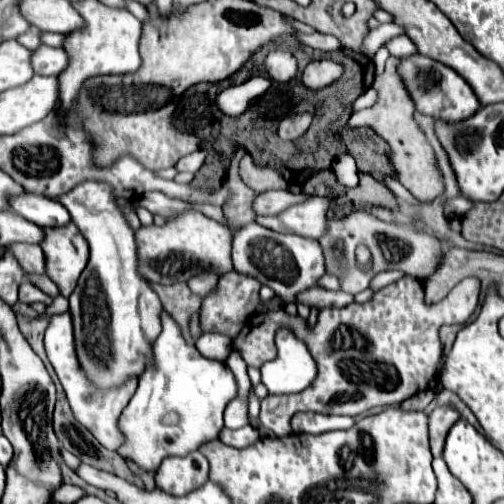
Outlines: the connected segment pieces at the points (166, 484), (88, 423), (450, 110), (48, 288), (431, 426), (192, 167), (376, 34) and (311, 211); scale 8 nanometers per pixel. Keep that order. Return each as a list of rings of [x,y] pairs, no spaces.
[[[200,451],[186,457],[170,457],[156,471],[156,487],[168,495],[182,497],[208,481],[208,461]]]
[[[70,313],[50,317],[50,325],[46,329],[44,343],[46,343],[48,359],[50,359],[52,367],[56,369],[56,373],[60,377],[60,383],[62,383],[66,395],[68,395],[68,401],[70,401],[70,407],[72,407],[72,413],[74,413],[76,421],[80,421],[98,439],[100,445],[104,445],[110,451],[116,451],[118,445],[122,443],[122,435],[118,433],[116,423],[118,423],[118,417],[120,417],[124,405],[130,401],[130,397],[136,391],[136,379],[130,379],[128,385],[122,385],[118,389],[96,391],[90,385],[90,381],[86,381],[82,369],[78,369],[78,359],[76,359],[76,353],[74,353],[74,331],[72,331]]]
[[[420,53],[400,57],[398,75],[400,75],[402,83],[406,85],[406,91],[410,93],[410,99],[412,99],[416,111],[420,111],[424,115],[432,115],[432,117],[438,117],[444,121],[462,121],[462,119],[474,115],[480,107],[472,87],[454,69],[450,69],[430,57],[424,57]]]
[[[26,273],[26,277],[28,277],[28,281],[30,283],[34,283],[40,291],[44,291],[46,295],[50,295],[52,299],[54,297],[58,297],[58,287],[46,277],[46,275],[38,275],[38,273]]]
[[[436,407],[430,415],[428,415],[428,431],[431,453],[434,458],[442,456],[446,433],[452,427],[452,423],[456,423],[460,419],[460,413],[454,407]]]
[[[200,149],[200,151],[194,151],[194,153],[186,155],[186,157],[182,157],[174,167],[176,167],[178,171],[192,171],[192,173],[196,173],[196,171],[202,167],[204,159],[206,159],[206,151]]]
[[[384,23],[384,25],[378,25],[376,29],[370,29],[368,35],[366,35],[366,41],[364,41],[364,45],[362,45],[364,55],[373,59],[378,49],[380,49],[380,45],[382,45],[386,39],[392,39],[392,37],[396,37],[396,35],[402,35],[402,33],[404,33],[404,31],[402,31],[398,25],[394,25],[394,23]]]
[[[308,197],[302,203],[290,205],[278,215],[258,215],[256,223],[280,231],[280,233],[298,233],[304,237],[318,239],[326,229],[326,211],[332,199],[324,197]]]

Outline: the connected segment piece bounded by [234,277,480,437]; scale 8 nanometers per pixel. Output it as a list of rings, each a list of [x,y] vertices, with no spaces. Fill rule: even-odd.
[[[404,277],[378,293],[366,303],[350,303],[342,309],[322,309],[318,313],[318,321],[312,329],[306,327],[306,321],[302,317],[288,317],[284,311],[272,311],[266,315],[254,315],[242,329],[242,333],[234,339],[234,349],[240,351],[242,359],[252,367],[262,367],[262,363],[274,359],[274,331],[280,327],[288,327],[296,337],[300,337],[312,359],[318,365],[318,377],[314,379],[314,385],[304,389],[302,393],[292,395],[268,395],[262,399],[260,407],[260,423],[270,429],[274,435],[284,437],[290,435],[290,419],[298,411],[314,411],[314,413],[328,413],[328,415],[350,415],[356,417],[372,407],[382,405],[394,405],[402,403],[404,399],[416,395],[418,391],[424,391],[432,377],[438,375],[438,363],[442,357],[442,343],[438,337],[438,329],[444,323],[466,323],[470,315],[476,311],[480,301],[480,281],[470,277],[460,281],[448,297],[444,297],[436,305],[424,303],[424,289],[418,279]]]

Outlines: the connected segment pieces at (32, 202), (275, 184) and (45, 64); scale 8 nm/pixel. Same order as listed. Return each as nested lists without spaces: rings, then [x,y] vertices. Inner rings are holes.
[[[22,193],[22,195],[10,197],[8,203],[14,213],[36,223],[38,227],[58,227],[70,221],[70,213],[66,211],[66,207],[62,207],[60,201],[48,199],[44,195]]]
[[[252,161],[246,163],[248,167],[240,171],[242,181],[254,189],[254,191],[268,191],[268,189],[286,189],[288,185],[284,183],[284,179],[274,171],[274,169],[266,169],[266,167],[256,167]]]
[[[40,45],[38,49],[32,51],[30,63],[36,75],[58,75],[68,65],[68,57],[64,49]]]

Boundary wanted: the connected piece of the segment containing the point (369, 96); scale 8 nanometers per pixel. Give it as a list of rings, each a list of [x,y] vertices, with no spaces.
[[[369,88],[352,104],[353,112],[359,111],[359,109],[371,107],[376,103],[377,97],[376,91],[373,88]]]

